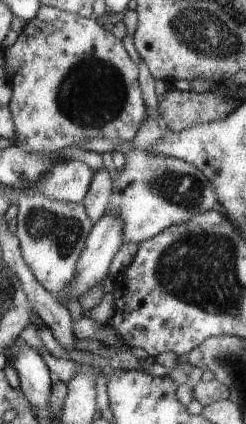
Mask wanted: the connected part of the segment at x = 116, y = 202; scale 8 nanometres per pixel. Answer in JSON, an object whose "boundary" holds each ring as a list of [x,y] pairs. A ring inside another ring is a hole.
{"boundary":[[[143,59],[139,63],[139,68],[141,69],[139,84],[142,85],[143,96],[146,97],[149,117],[132,140],[138,146],[127,151],[124,157],[125,167],[119,171],[119,177],[114,181],[111,203],[106,212],[117,213],[123,219],[125,243],[131,242],[138,246],[171,226],[186,223],[198,213],[213,210],[213,206],[218,203],[218,196],[201,169],[175,157],[147,153],[146,147],[164,132],[165,128],[162,126],[162,120],[157,117],[160,99],[155,93],[155,77],[151,75]]]}

